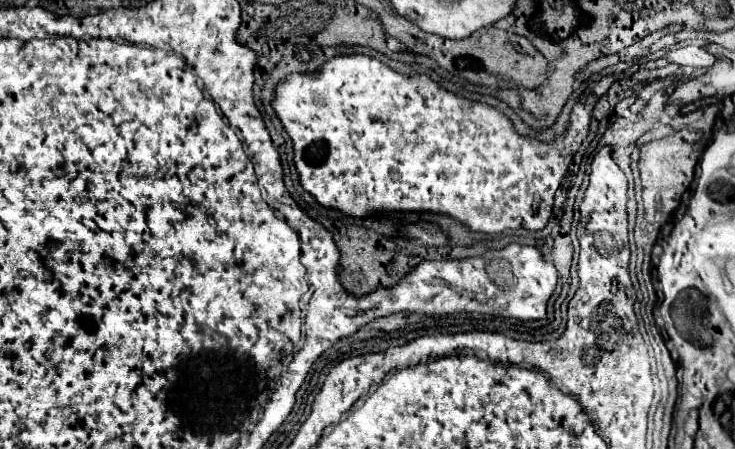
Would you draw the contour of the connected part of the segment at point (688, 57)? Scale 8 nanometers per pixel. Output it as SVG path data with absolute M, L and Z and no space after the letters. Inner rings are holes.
M682 47L676 51L670 51L670 59L676 65L688 65L688 67L712 67L716 63L716 57L710 55L706 49L700 47Z

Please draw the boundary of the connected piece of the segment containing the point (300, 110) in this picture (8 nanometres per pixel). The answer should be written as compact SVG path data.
M340 55L330 59L324 69L318 73L318 77L308 75L288 75L276 89L276 99L272 103L274 111L278 113L284 129L288 131L292 143L294 143L294 163L300 173L300 181L308 193L316 197L316 201L324 207L338 209L352 217L370 217L374 213L386 213L386 211L436 211L456 217L458 221L466 223L472 231L484 231L484 233L500 233L504 229L544 229L552 215L555 193L564 179L564 173L568 171L568 165L572 163L574 153L580 149L582 141L586 139L590 131L590 115L576 115L570 117L570 127L564 135L558 139L544 143L530 137L520 137L514 133L514 127L506 115L496 111L494 107L488 107L484 103L472 103L468 99L462 99L454 93L448 93L446 89L438 87L432 79L426 75L416 77L404 77L384 63L368 57L368 55Z

